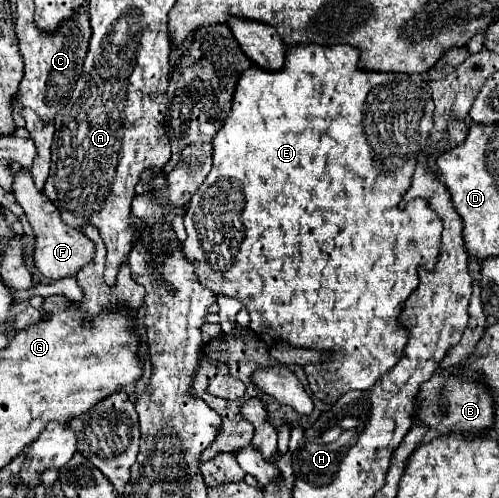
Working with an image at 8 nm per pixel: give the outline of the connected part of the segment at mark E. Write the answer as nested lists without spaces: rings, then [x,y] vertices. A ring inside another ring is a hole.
[[[298,45],[286,51],[286,63],[280,71],[262,71],[252,65],[242,73],[234,99],[230,117],[224,121],[222,131],[216,133],[214,145],[214,163],[212,171],[192,197],[188,205],[188,213],[184,217],[184,227],[188,239],[182,245],[184,255],[196,263],[198,281],[210,287],[216,295],[234,297],[244,303],[250,313],[250,329],[260,335],[270,335],[276,341],[286,341],[292,347],[302,349],[320,349],[328,353],[326,363],[308,365],[310,371],[304,371],[308,377],[310,391],[320,399],[334,403],[334,397],[350,389],[370,389],[384,373],[388,373],[400,359],[402,349],[408,341],[406,329],[398,327],[398,317],[404,309],[406,299],[418,289],[420,277],[418,267],[434,269],[438,261],[440,233],[442,221],[434,211],[430,211],[424,199],[414,199],[406,205],[406,209],[398,209],[410,179],[416,169],[418,155],[426,149],[428,137],[432,133],[432,113],[434,103],[430,95],[430,85],[420,75],[404,75],[404,73],[368,73],[356,67],[358,49],[350,45],[336,47],[320,47],[320,45]],[[238,221],[244,227],[244,235],[238,235]]]

